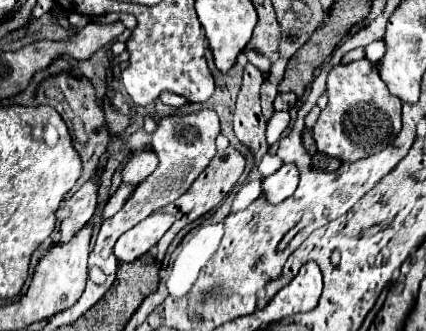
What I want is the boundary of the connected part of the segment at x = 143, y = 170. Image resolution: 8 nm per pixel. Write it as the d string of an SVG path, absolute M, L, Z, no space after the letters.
M143 147L141 151L135 151L133 157L125 163L123 171L121 171L121 179L123 183L131 183L131 185L137 185L141 183L141 179L145 179L153 169L157 167L157 155Z

